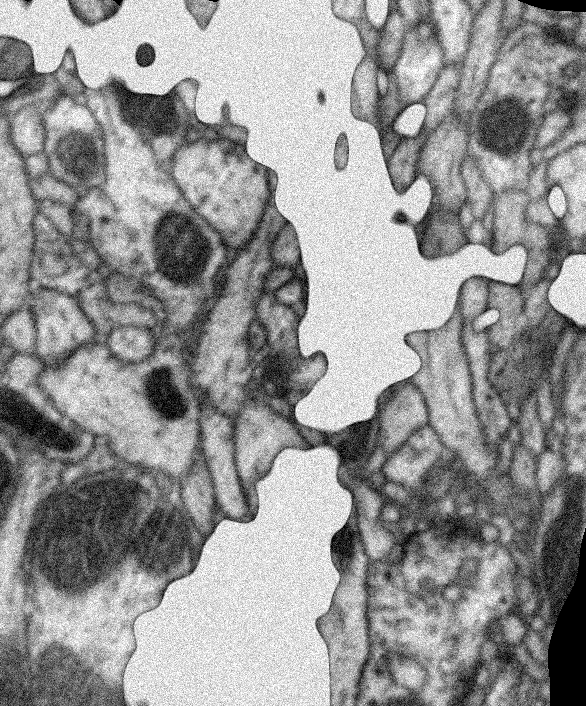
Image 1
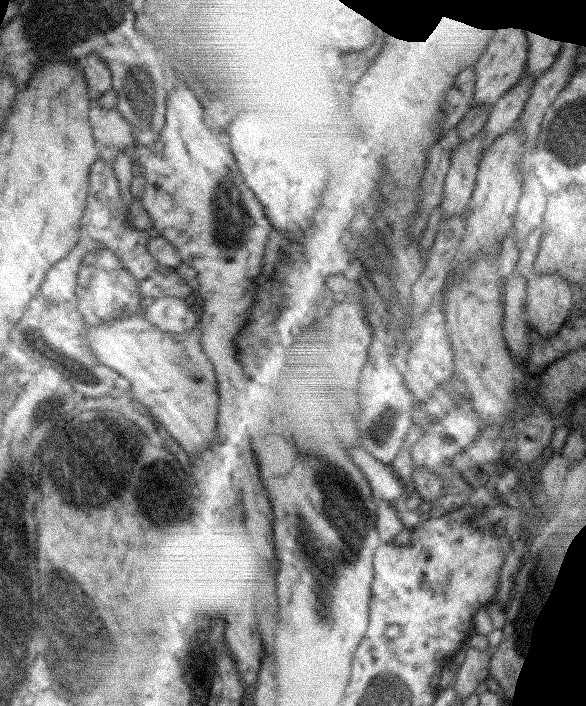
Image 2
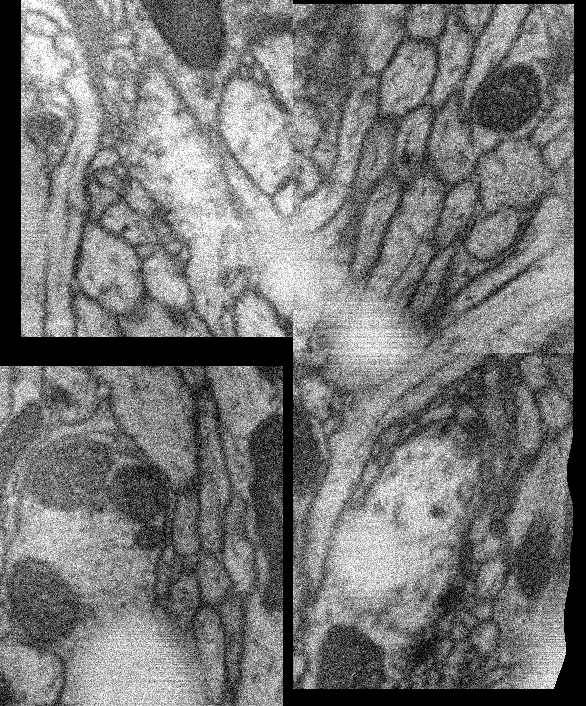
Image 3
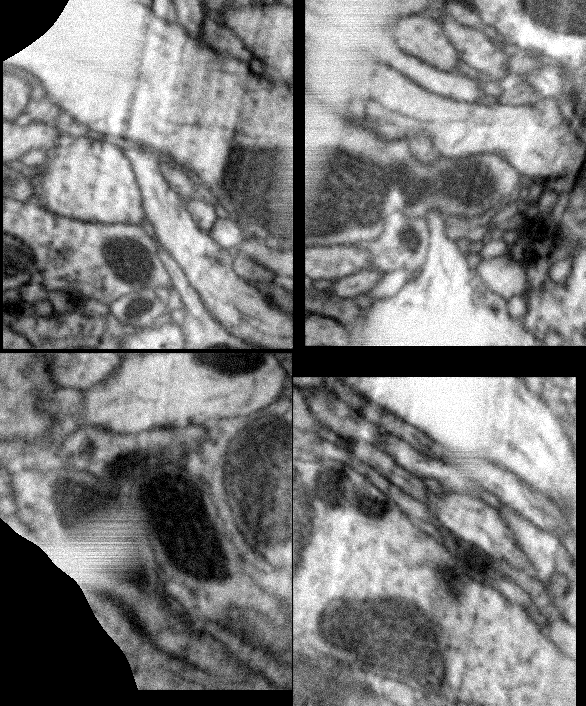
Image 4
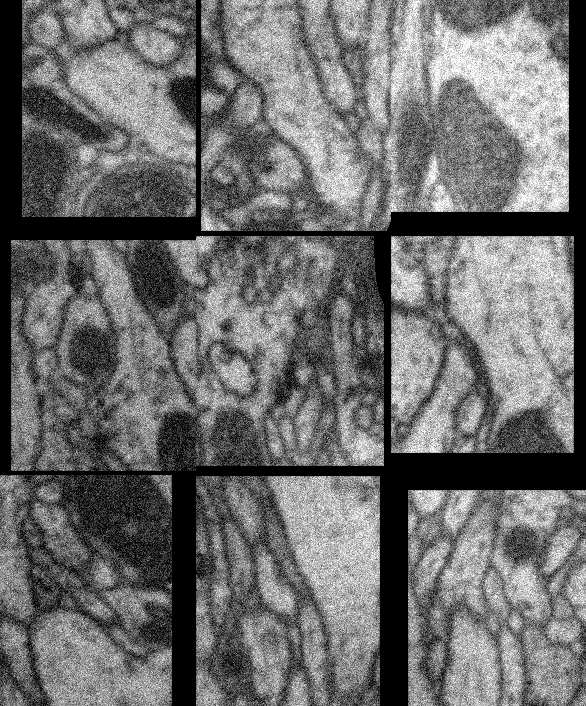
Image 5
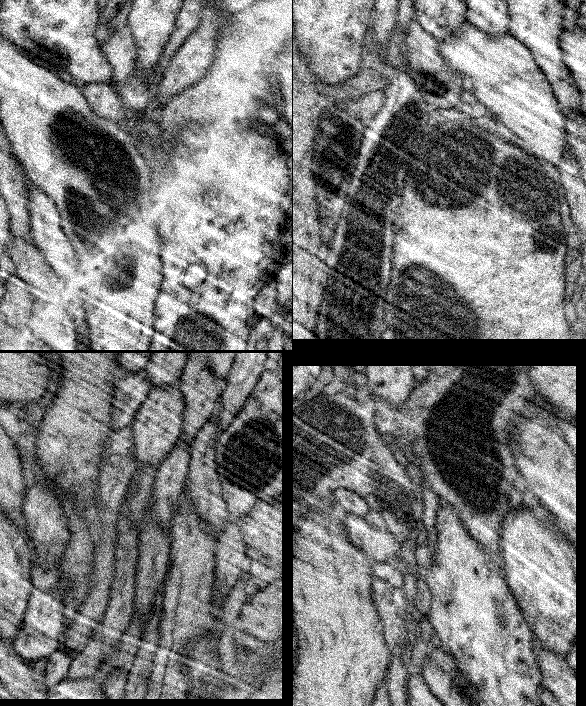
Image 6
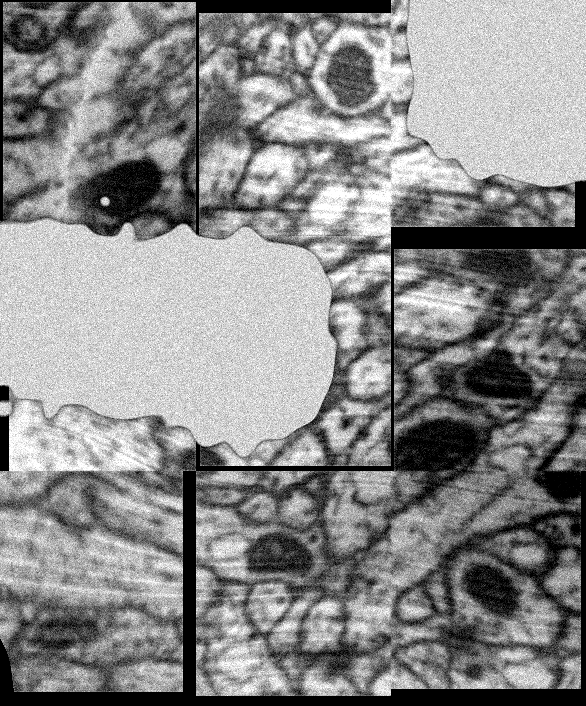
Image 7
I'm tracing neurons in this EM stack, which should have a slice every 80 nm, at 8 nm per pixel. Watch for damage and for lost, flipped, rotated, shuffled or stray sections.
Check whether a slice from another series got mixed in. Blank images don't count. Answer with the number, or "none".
7

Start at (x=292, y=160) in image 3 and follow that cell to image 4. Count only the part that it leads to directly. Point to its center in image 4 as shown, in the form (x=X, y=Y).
(x=93, y=180)

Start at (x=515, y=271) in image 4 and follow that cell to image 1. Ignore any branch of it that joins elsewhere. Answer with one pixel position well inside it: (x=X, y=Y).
(x=378, y=541)

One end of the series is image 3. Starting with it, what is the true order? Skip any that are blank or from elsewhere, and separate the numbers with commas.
3, 6, 2, 1, 5, 4

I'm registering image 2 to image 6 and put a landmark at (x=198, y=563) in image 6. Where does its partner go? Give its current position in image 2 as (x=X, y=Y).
(x=490, y=225)

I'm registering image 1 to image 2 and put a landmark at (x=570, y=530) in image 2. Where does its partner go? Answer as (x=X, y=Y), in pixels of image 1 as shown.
(x=563, y=527)

